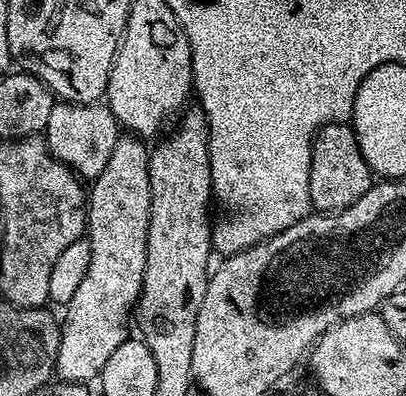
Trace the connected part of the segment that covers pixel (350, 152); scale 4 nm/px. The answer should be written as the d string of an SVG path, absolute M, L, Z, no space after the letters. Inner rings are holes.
M334 121L332 125L322 125L311 143L311 170L309 171L309 191L312 206L320 213L338 213L349 207L373 184L373 174L361 147L357 135L350 124Z

